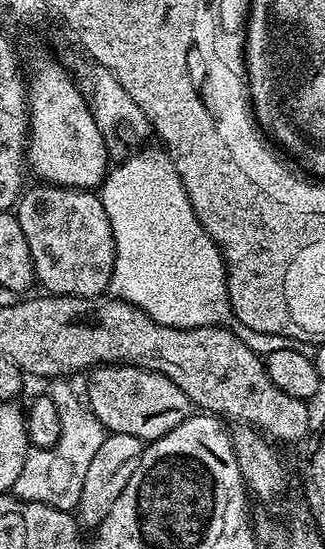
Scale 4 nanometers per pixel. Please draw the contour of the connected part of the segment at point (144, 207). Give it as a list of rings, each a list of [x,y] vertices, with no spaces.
[[[139,150],[133,156],[125,157],[121,162],[109,169],[105,180],[100,185],[102,205],[108,214],[108,222],[112,226],[112,238],[114,239],[114,269],[108,289],[109,295],[115,300],[128,302],[134,308],[139,308],[148,318],[155,320],[163,328],[203,328],[209,324],[221,325],[225,316],[228,316],[230,296],[226,292],[226,259],[222,256],[222,250],[204,230],[204,226],[196,218],[192,210],[192,202],[184,190],[184,182],[180,174],[176,174],[176,166],[171,162],[165,151],[150,152],[151,150]]]

